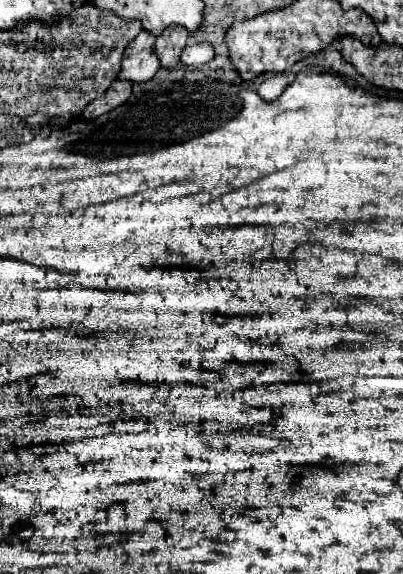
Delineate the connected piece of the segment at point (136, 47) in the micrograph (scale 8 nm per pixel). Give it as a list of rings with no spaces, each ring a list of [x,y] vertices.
[[[141,32],[135,40],[131,40],[125,48],[125,54],[121,60],[121,72],[117,78],[129,80],[129,82],[151,80],[155,72],[161,68],[159,58],[155,58],[153,44],[155,44],[155,38],[151,38],[147,32]]]

